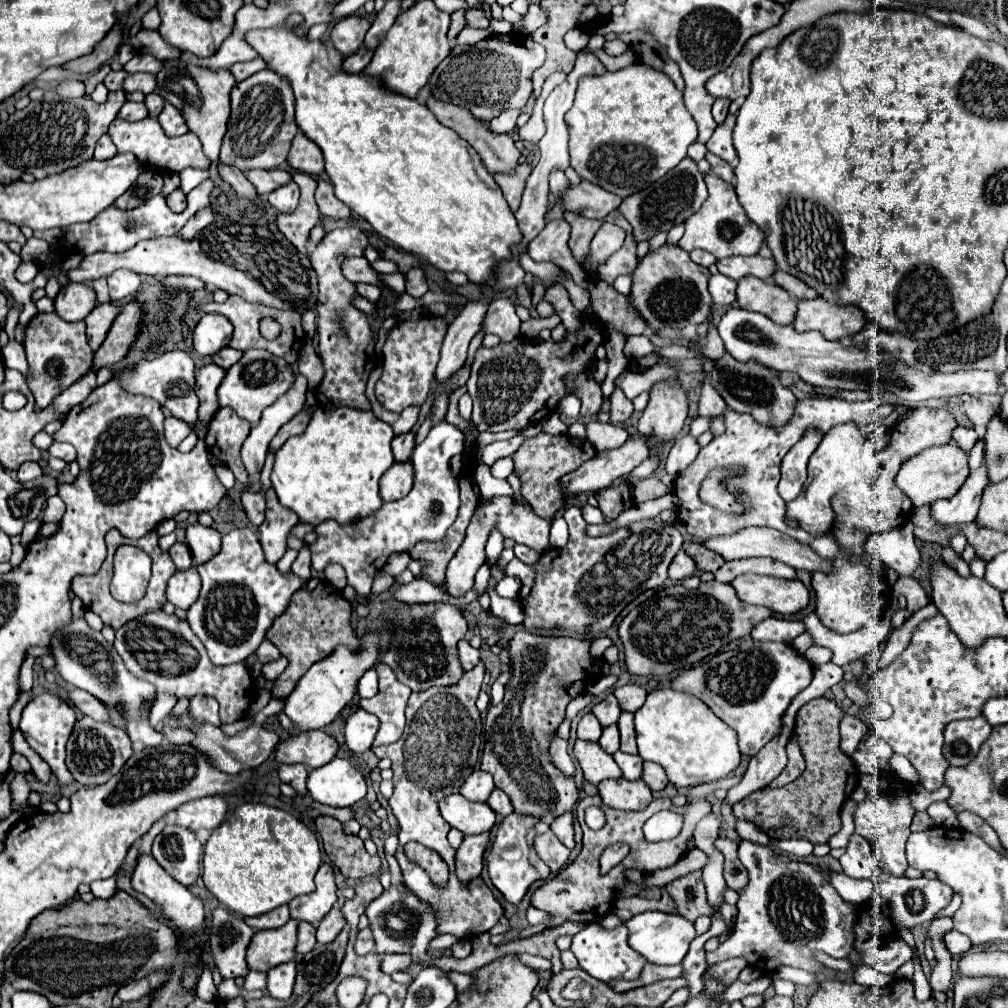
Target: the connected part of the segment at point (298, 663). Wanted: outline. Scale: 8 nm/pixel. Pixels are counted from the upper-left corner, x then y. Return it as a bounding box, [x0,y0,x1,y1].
[266,582,360,700]

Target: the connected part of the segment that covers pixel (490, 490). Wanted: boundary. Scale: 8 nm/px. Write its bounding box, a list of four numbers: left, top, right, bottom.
[471,457,514,499]

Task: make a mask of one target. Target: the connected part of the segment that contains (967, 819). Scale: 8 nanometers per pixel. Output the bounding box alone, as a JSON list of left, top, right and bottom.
[958,812,1004,852]

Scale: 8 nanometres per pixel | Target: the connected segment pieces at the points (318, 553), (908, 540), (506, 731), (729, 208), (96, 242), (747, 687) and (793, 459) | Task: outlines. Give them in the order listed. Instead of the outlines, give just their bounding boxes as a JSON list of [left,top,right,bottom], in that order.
[[310,422,462,598],[866,522,920,576],[480,632,600,818],[678,174,766,260],[64,180,214,254],[670,636,812,756],[778,432,822,502]]

